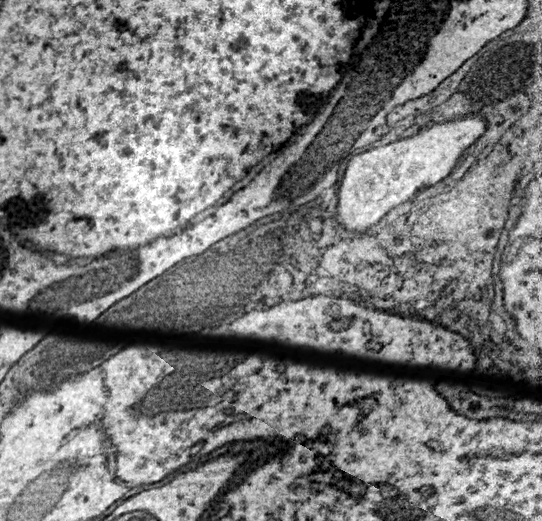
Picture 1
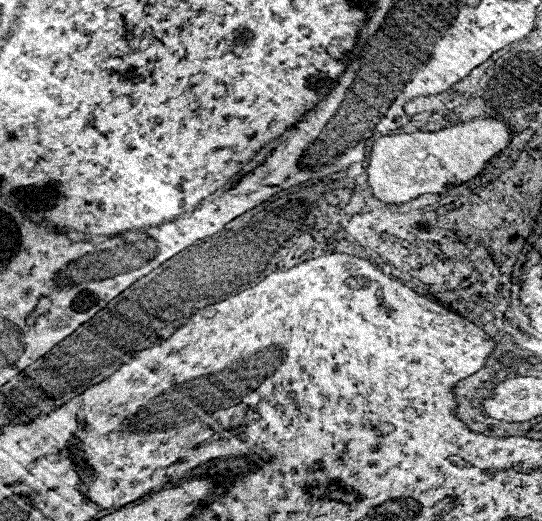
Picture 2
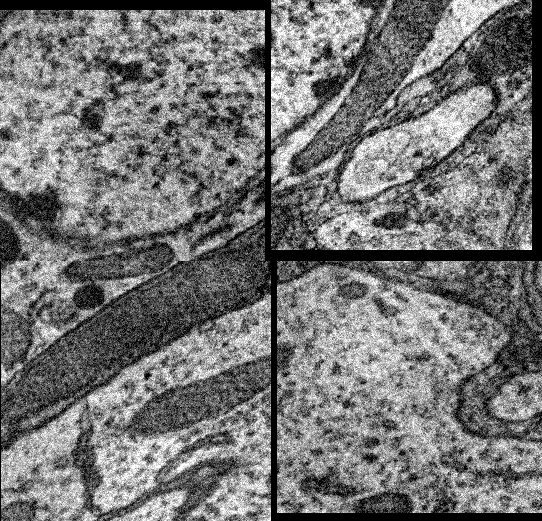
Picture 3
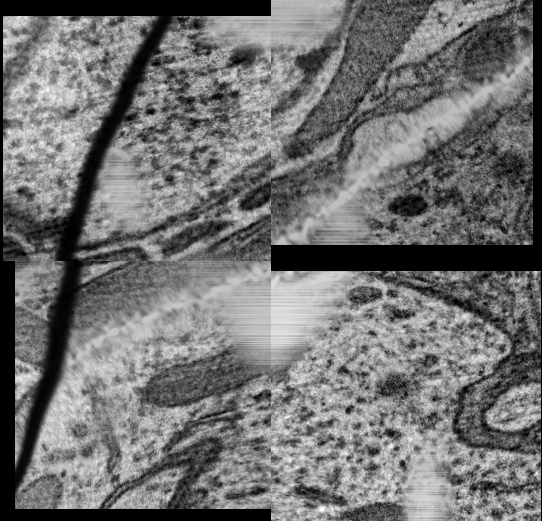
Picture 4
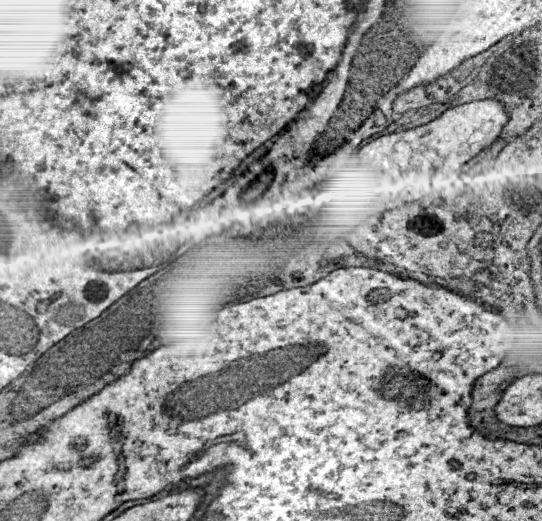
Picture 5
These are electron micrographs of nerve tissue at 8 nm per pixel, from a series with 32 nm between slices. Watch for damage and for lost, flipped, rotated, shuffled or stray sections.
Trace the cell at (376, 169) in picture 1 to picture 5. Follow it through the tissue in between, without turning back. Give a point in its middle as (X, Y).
(404, 165)

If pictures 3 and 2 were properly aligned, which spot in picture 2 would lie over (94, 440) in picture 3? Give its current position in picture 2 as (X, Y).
(93, 436)

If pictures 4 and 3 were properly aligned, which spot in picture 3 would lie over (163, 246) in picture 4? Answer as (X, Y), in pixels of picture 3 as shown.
(189, 241)

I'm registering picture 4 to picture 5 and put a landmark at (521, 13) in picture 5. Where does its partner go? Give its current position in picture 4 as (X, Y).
(496, 0)

